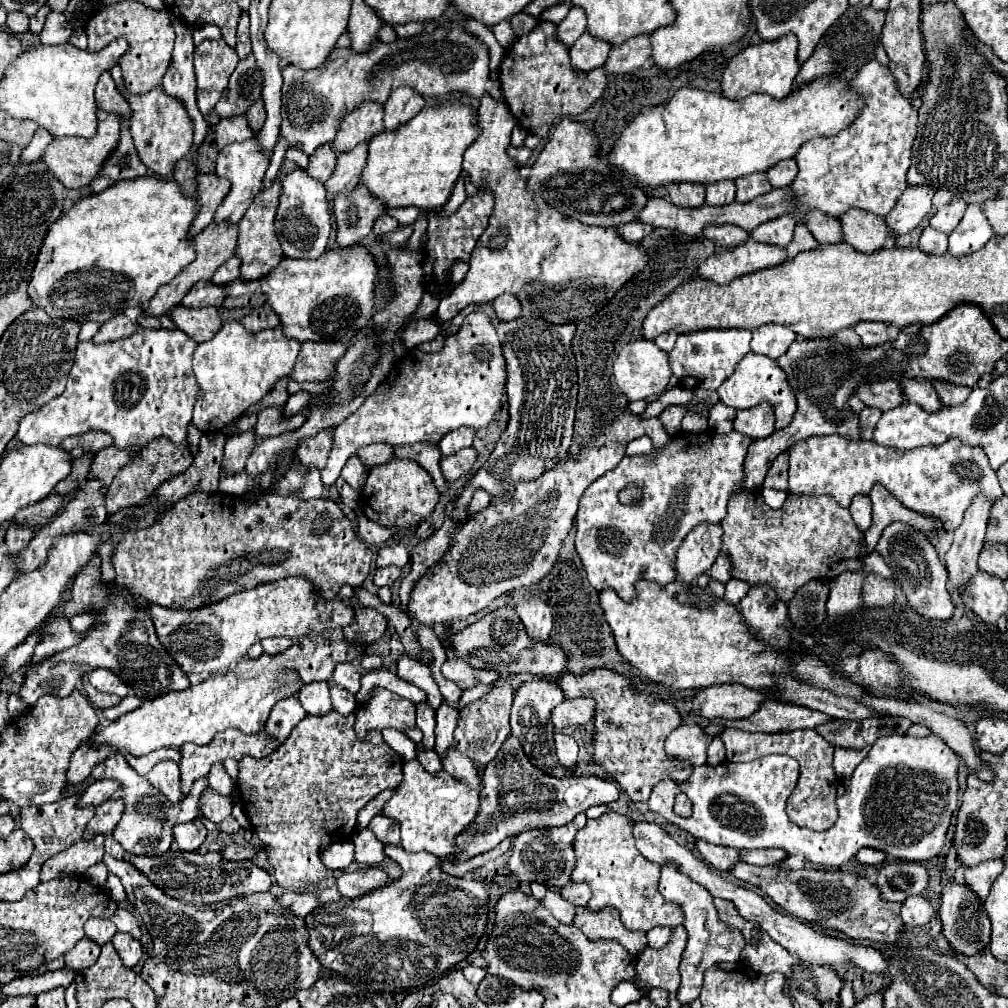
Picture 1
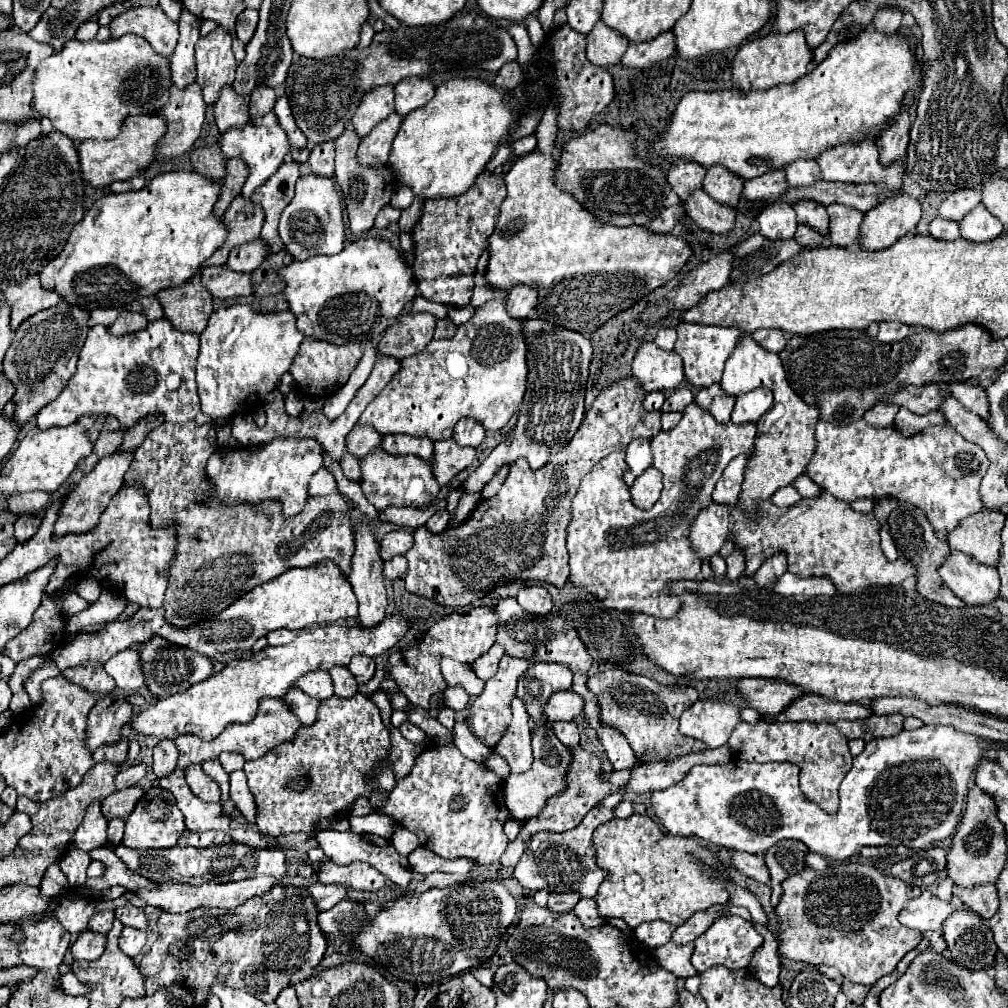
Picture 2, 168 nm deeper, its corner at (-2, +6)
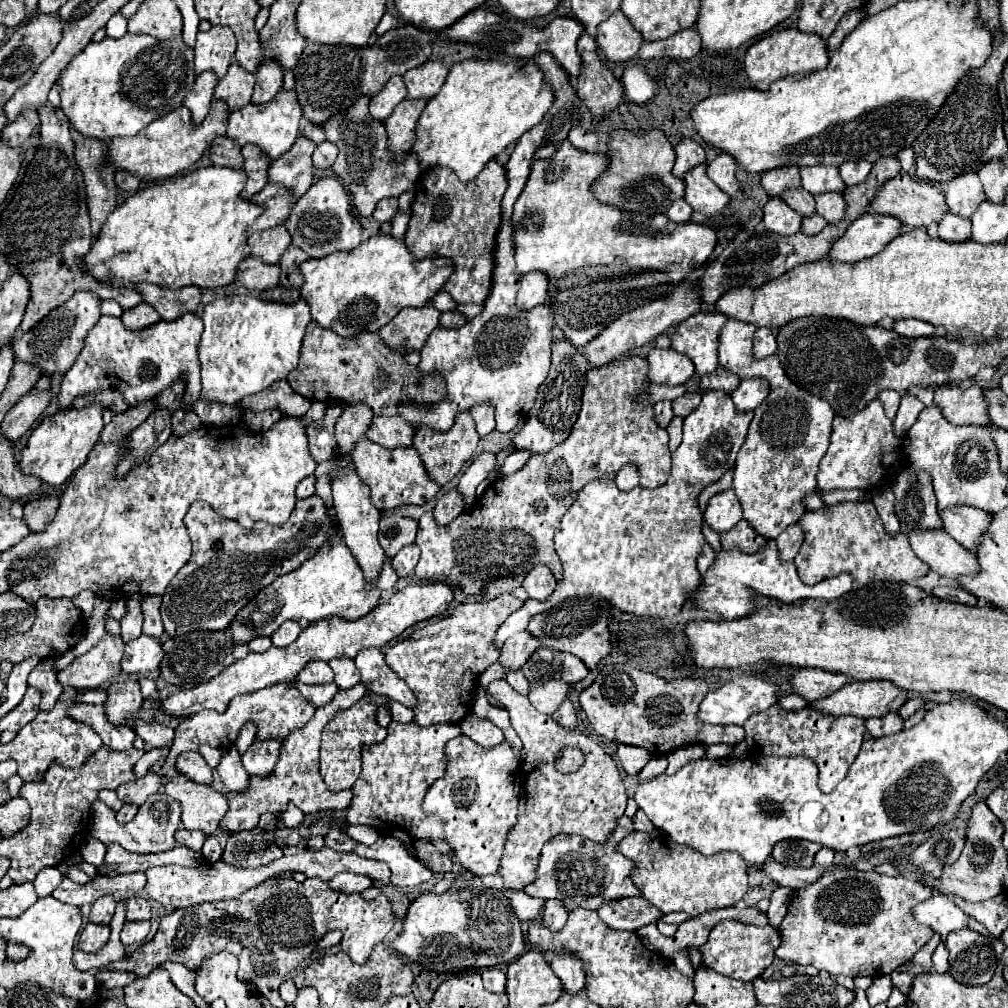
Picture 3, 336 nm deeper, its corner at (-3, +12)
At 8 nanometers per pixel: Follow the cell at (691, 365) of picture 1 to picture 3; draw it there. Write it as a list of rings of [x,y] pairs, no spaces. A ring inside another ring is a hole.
[[[697,312],[683,320],[671,336],[671,348],[687,354],[699,376],[711,374],[717,368],[717,346],[719,328],[727,322],[725,314],[719,312]]]

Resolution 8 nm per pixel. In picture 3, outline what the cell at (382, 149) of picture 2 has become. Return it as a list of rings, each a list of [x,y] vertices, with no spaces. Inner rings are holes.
[[[403,100],[385,120],[391,150],[409,152],[415,142],[415,126],[427,100]]]

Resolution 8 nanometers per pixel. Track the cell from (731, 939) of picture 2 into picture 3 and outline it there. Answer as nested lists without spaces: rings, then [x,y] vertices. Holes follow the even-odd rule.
[[[723,920],[711,930],[709,940],[699,948],[699,952],[703,956],[703,966],[735,980],[753,982],[773,962],[779,944],[781,944],[781,934],[771,926],[761,928],[737,920]]]

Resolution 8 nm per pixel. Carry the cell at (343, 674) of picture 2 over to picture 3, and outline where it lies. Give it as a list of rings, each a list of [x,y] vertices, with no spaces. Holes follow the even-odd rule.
[[[335,658],[329,662],[329,666],[335,672],[335,684],[339,688],[351,688],[359,684],[359,670],[355,668],[355,662],[351,658]]]

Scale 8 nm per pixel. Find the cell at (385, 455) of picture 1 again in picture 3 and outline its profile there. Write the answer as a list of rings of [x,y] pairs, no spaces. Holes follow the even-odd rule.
[[[363,402],[347,404],[335,424],[335,438],[337,438],[339,450],[351,452],[355,442],[363,438],[367,428],[371,426],[371,418],[373,418],[373,412],[367,404]]]

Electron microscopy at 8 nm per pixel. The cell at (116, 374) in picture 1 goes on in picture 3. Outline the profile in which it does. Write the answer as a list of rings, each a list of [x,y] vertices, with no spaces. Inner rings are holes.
[[[185,312],[173,322],[157,322],[143,330],[127,330],[119,318],[101,316],[99,322],[93,326],[85,340],[85,348],[77,356],[73,368],[63,376],[61,392],[59,392],[59,406],[69,408],[73,400],[81,394],[95,392],[99,388],[117,388],[127,398],[129,406],[135,406],[143,400],[151,400],[159,396],[163,388],[171,386],[181,374],[187,380],[185,404],[193,404],[201,392],[201,376],[199,376],[199,360],[197,360],[197,344],[199,336],[203,334],[203,320],[193,314]]]

